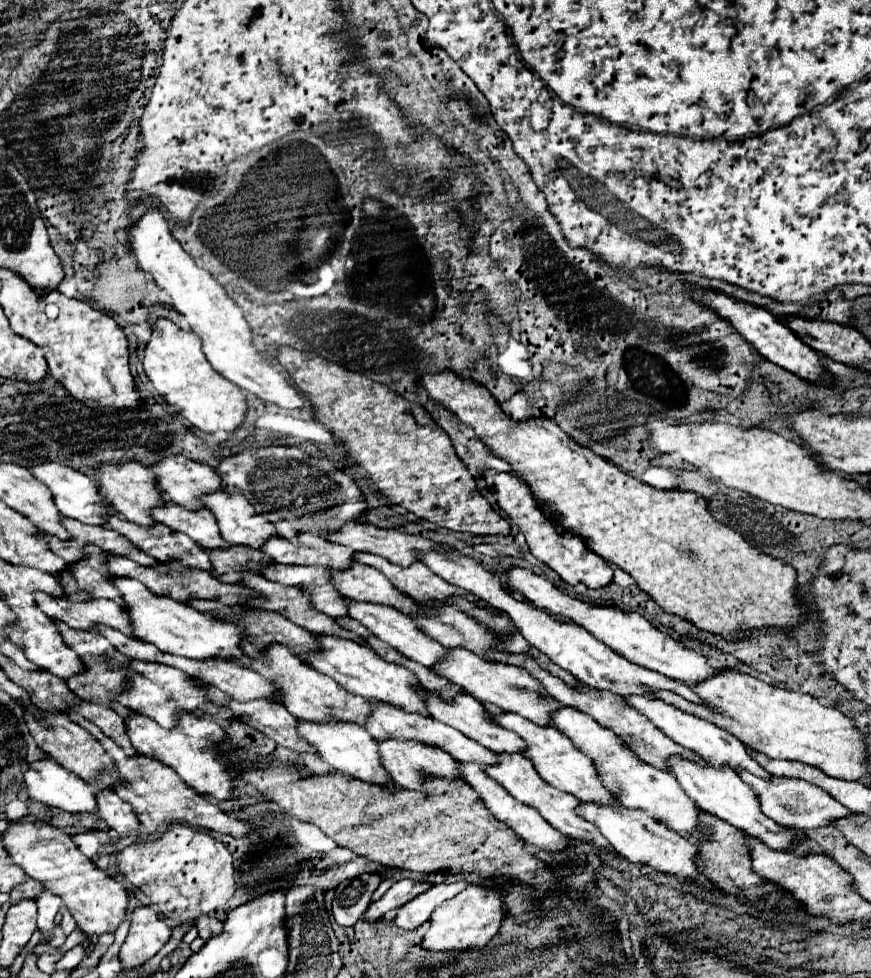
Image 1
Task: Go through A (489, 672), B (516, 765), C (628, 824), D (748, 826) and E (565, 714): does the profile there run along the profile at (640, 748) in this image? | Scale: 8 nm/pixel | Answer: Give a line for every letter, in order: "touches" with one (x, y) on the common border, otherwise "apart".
A: touches (525, 670)
B: apart
C: apart
D: touches (682, 755)
E: touches (615, 734)

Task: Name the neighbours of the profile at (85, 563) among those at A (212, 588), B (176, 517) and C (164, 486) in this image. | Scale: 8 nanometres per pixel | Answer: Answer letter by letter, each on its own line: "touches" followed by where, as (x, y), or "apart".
A: touches (106, 567)
B: apart
C: apart

